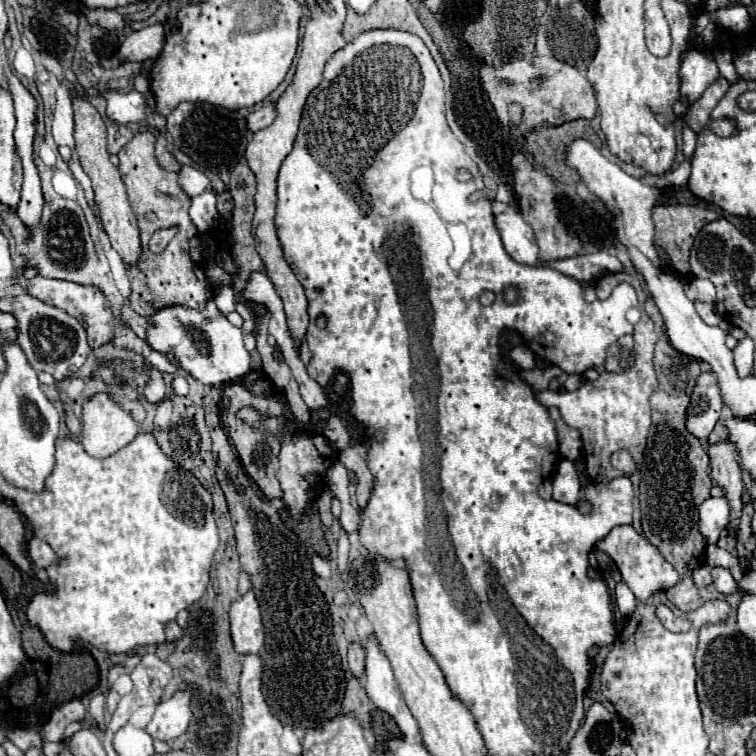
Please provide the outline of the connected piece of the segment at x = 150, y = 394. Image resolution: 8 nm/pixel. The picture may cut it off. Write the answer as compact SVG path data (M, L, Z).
M146 364L146 372L148 372L148 382L146 382L144 390L140 392L140 396L142 396L142 400L146 400L146 402L158 404L158 402L162 402L162 400L168 396L166 380L164 380L162 372L156 370L152 364Z

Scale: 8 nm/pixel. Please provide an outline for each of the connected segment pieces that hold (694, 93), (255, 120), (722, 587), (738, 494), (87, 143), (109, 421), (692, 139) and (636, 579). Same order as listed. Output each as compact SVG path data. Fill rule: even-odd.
M690 48L680 66L680 98L698 100L702 92L720 76L714 60L708 60L696 48Z
M274 102L272 104L266 104L262 106L260 110L254 110L246 116L246 124L248 124L248 130L250 132L256 132L256 130L262 130L266 128L268 124L272 124L276 118L276 112L274 112Z
M714 566L714 568L712 568L712 578L714 578L716 590L722 592L722 594L732 594L732 592L738 590L736 580L732 578L730 570L724 570L724 568L720 568L720 566Z
M722 440L708 448L708 456L710 456L712 480L716 486L724 490L724 498L730 504L730 520L726 526L728 534L736 536L740 526L740 516L742 516L742 494L744 494L738 452L732 442Z
M76 94L72 98L74 108L74 138L76 138L76 154L84 168L84 172L92 180L92 188L96 192L96 204L98 204L98 216L102 218L106 226L106 234L110 236L110 242L114 250L122 256L126 264L134 264L140 258L140 236L138 236L138 224L136 216L128 204L126 188L120 178L118 168L110 162L110 154L106 150L106 122L98 114L98 110L82 98L82 94Z
M96 394L84 404L80 442L90 456L108 458L130 444L136 434L138 424L110 396Z
M686 115L681 117L683 121L682 136L683 136L683 146L682 152L685 158L691 158L694 154L696 148L696 132L688 128L686 121Z
M616 526L610 530L610 534L606 538L602 538L596 544L598 550L606 552L618 566L622 580L628 584L628 588L634 592L634 596L640 602L646 602L654 592L666 592L672 586L680 584L684 574L680 574L660 552L658 548L644 538L640 532L636 532L632 526Z

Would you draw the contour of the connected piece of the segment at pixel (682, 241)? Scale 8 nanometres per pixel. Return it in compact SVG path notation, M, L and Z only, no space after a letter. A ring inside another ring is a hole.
M656 206L652 210L652 220L654 220L654 242L668 254L670 264L674 266L674 270L680 276L688 276L690 274L690 266L688 266L688 254L692 248L692 242L698 234L698 230L706 224L718 218L716 208L712 206Z

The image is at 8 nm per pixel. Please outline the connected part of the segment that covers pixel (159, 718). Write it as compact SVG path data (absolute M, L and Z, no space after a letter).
M188 688L184 692L176 692L170 700L158 704L150 724L146 726L146 732L152 738L164 740L164 742L170 742L176 736L180 736L182 732L186 732L188 722L192 718L190 698L192 698L192 688Z

